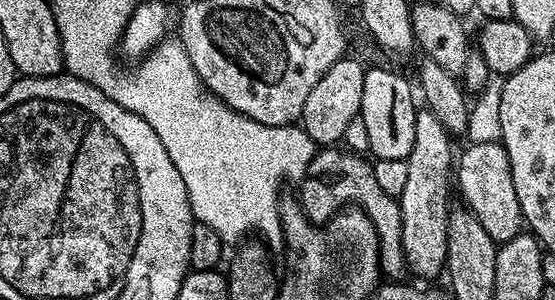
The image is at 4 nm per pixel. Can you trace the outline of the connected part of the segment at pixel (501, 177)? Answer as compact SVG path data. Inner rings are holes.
M500 140L487 143L469 143L466 149L460 150L459 156L455 161L455 185L461 188L461 197L464 204L475 215L475 219L479 219L481 224L487 231L487 235L491 235L491 239L498 243L504 243L515 239L526 228L525 216L523 215L523 207L519 207L519 195L515 195L515 179L511 179L511 159L507 159L507 151Z

